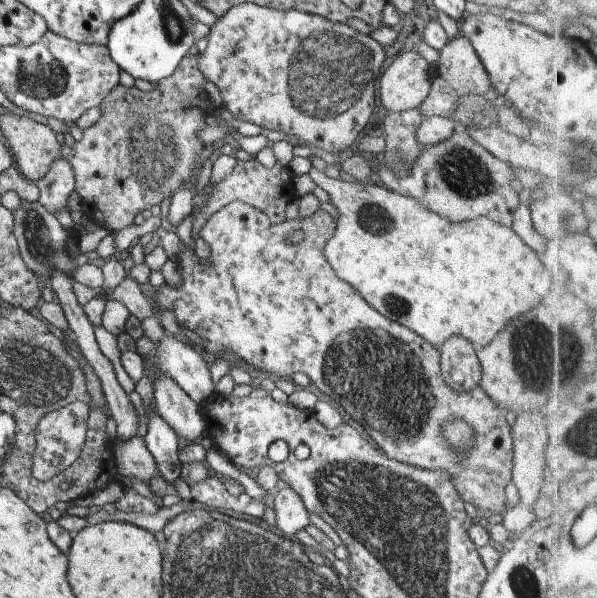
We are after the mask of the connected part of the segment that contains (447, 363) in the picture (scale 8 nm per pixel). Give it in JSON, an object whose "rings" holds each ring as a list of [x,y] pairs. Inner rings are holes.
{"rings":[[[448,337],[437,349],[440,357],[440,375],[454,392],[462,393],[480,385],[480,365],[476,349],[463,337]]]}

